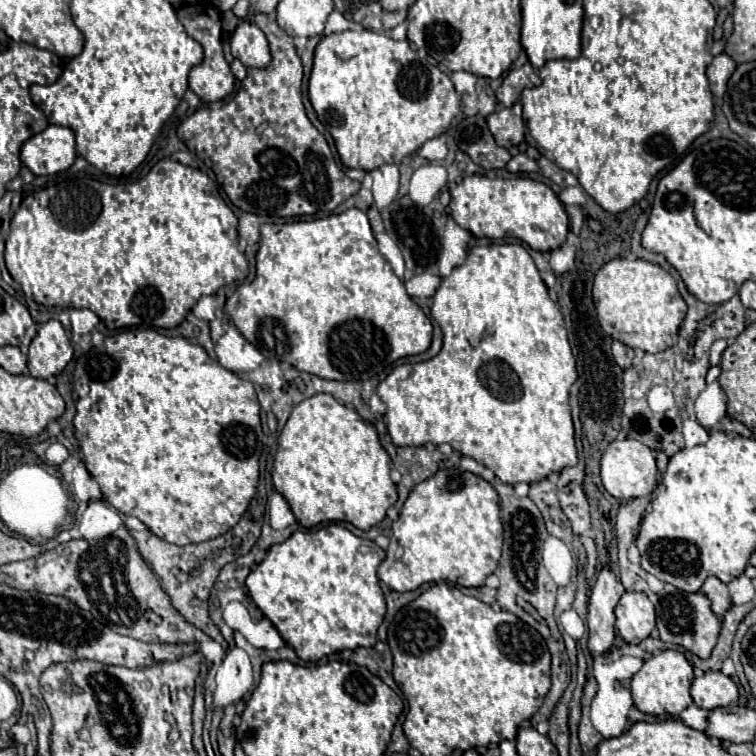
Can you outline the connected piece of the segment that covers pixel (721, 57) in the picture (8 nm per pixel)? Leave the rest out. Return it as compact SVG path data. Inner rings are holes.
M718 54L714 56L710 68L708 68L708 80L710 80L710 90L716 98L722 98L724 96L724 90L726 90L726 82L732 74L732 70L736 68L736 62L728 56L728 54Z

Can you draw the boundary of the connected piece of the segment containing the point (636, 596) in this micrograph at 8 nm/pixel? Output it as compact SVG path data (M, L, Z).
M624 592L614 608L614 614L616 630L628 644L642 642L656 626L654 604L644 592Z

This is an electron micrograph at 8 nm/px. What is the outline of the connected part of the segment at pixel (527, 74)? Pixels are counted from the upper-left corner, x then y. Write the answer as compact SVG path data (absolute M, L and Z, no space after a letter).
M526 62L522 68L518 70L510 70L506 74L506 78L502 80L502 86L496 90L496 98L504 104L504 106L512 106L524 88L532 86L532 76L536 76L534 68L530 62Z

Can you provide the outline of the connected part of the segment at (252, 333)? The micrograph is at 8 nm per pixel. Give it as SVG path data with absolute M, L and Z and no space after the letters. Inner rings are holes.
M350 208L342 214L332 214L328 218L320 220L300 220L300 222L284 222L284 224L263 224L260 226L260 250L256 254L256 278L248 286L236 288L236 292L226 302L226 314L236 324L236 328L242 332L242 336L252 342L268 360L288 362L294 368L320 376L324 380L370 380L372 376L384 378L386 370L404 356L420 354L428 350L432 340L432 324L424 316L424 312L412 302L412 298L406 294L404 282L392 272L386 258L378 252L378 244L374 238L374 232L368 224L368 218L362 210Z

